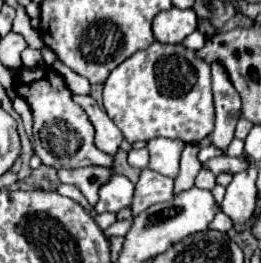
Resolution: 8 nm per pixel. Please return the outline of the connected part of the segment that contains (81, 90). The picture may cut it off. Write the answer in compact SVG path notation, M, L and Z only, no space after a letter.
M55 62L53 64L53 68L67 80L67 84L69 84L69 88L75 92L75 94L89 94L89 80L87 78L83 78L83 76L79 76L77 72L73 72L71 68L67 68L63 62Z

